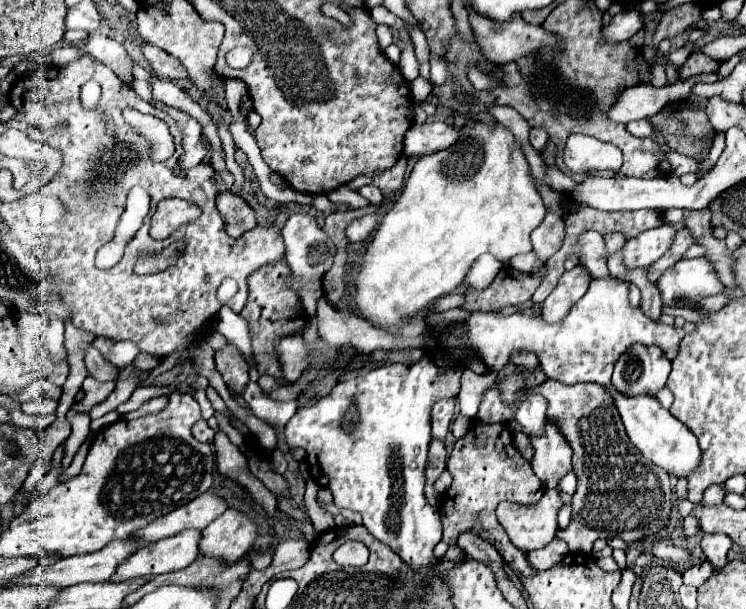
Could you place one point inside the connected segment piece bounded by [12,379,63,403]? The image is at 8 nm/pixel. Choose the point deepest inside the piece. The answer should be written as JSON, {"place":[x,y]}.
{"place":[41,387]}

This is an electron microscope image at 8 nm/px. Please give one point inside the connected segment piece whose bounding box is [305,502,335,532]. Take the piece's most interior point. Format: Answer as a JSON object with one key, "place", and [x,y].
{"place":[322,520]}

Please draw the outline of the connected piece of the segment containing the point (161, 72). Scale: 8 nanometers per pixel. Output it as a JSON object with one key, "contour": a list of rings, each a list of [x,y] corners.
{"contour":[[[145,44],[143,54],[159,78],[169,78],[169,80],[187,80],[189,78],[183,64],[177,58],[169,56],[165,50],[155,48],[151,44]]]}

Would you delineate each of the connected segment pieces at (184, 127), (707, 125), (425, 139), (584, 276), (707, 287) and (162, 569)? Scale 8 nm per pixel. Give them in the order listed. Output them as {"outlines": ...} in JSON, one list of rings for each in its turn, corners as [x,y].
{"outlines":[[[[151,102],[151,104],[157,110],[167,112],[175,120],[175,124],[179,126],[179,132],[183,136],[183,154],[179,158],[179,166],[183,166],[185,170],[189,170],[191,166],[197,166],[205,158],[205,154],[209,152],[205,136],[203,136],[203,130],[201,130],[201,124],[193,118],[195,126],[189,126],[189,122],[191,122],[189,114],[177,110],[177,108],[171,108],[171,106],[163,104],[163,102]]],[[[677,100],[677,102],[671,102],[669,106],[665,106],[661,110],[661,114],[665,116],[671,116],[671,118],[679,118],[683,122],[683,132],[681,134],[667,134],[663,130],[659,130],[655,126],[655,132],[659,136],[663,136],[665,144],[683,154],[683,156],[689,156],[689,158],[697,158],[699,162],[703,162],[711,150],[711,144],[709,140],[713,138],[715,130],[705,114],[705,110],[695,110],[695,108],[689,108],[687,100]]],[[[445,122],[413,124],[405,134],[405,154],[423,156],[439,150],[447,150],[461,136],[461,128]]],[[[581,264],[575,266],[573,270],[563,272],[557,286],[543,302],[543,308],[541,308],[543,320],[549,324],[561,322],[571,310],[571,306],[587,292],[589,282],[591,282],[591,274]]],[[[705,258],[679,260],[655,282],[665,306],[695,308],[701,298],[723,292],[713,266]]],[[[183,530],[171,538],[141,546],[125,562],[121,562],[109,582],[127,582],[133,578],[147,578],[183,570],[199,556],[199,530]]]]}

